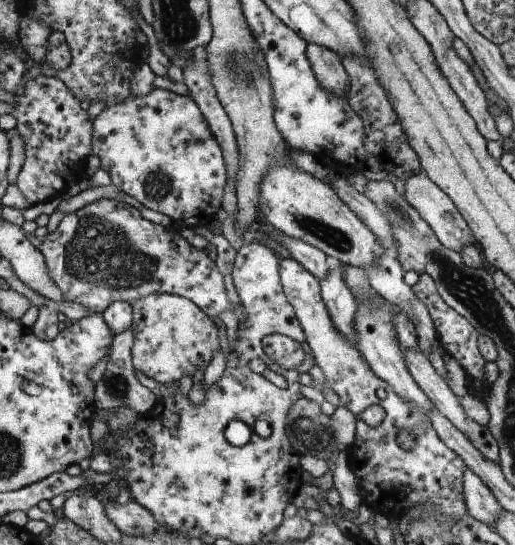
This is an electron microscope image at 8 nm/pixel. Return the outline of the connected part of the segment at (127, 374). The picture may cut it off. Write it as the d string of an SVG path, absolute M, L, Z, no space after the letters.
M127 330L122 334L116 334L112 338L112 348L108 349L108 359L105 371L101 380L96 385L95 408L99 409L118 409L128 407L138 413L149 411L156 401L156 396L141 385L135 377L135 366L132 364L132 349L135 345L135 330Z

